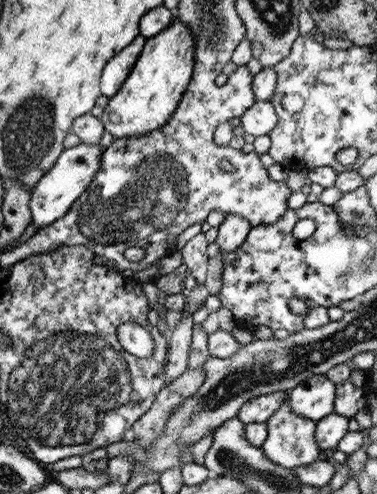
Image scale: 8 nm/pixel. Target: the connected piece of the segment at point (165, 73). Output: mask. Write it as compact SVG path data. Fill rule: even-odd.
M176 18L167 28L146 39L121 88L102 108L100 123L113 139L139 138L161 128L173 114L188 85L194 59L194 38Z

